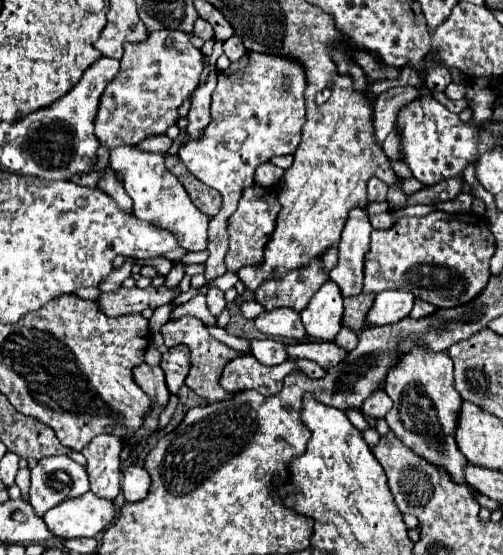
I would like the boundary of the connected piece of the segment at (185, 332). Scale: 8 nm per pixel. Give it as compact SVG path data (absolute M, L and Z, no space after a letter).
M184 316L180 320L174 320L174 322L166 322L162 326L162 336L164 336L164 344L166 348L174 348L178 344L184 344L188 350L190 350L190 372L186 376L186 386L200 398L204 398L208 404L214 404L214 402L220 402L220 400L226 400L230 398L232 394L226 392L222 386L220 386L220 374L222 374L222 368L238 358L238 356L244 356L246 352L236 352L232 348L228 348L226 344L218 342L216 338L212 338L206 330L206 326L198 320L198 318L192 318L192 316Z

